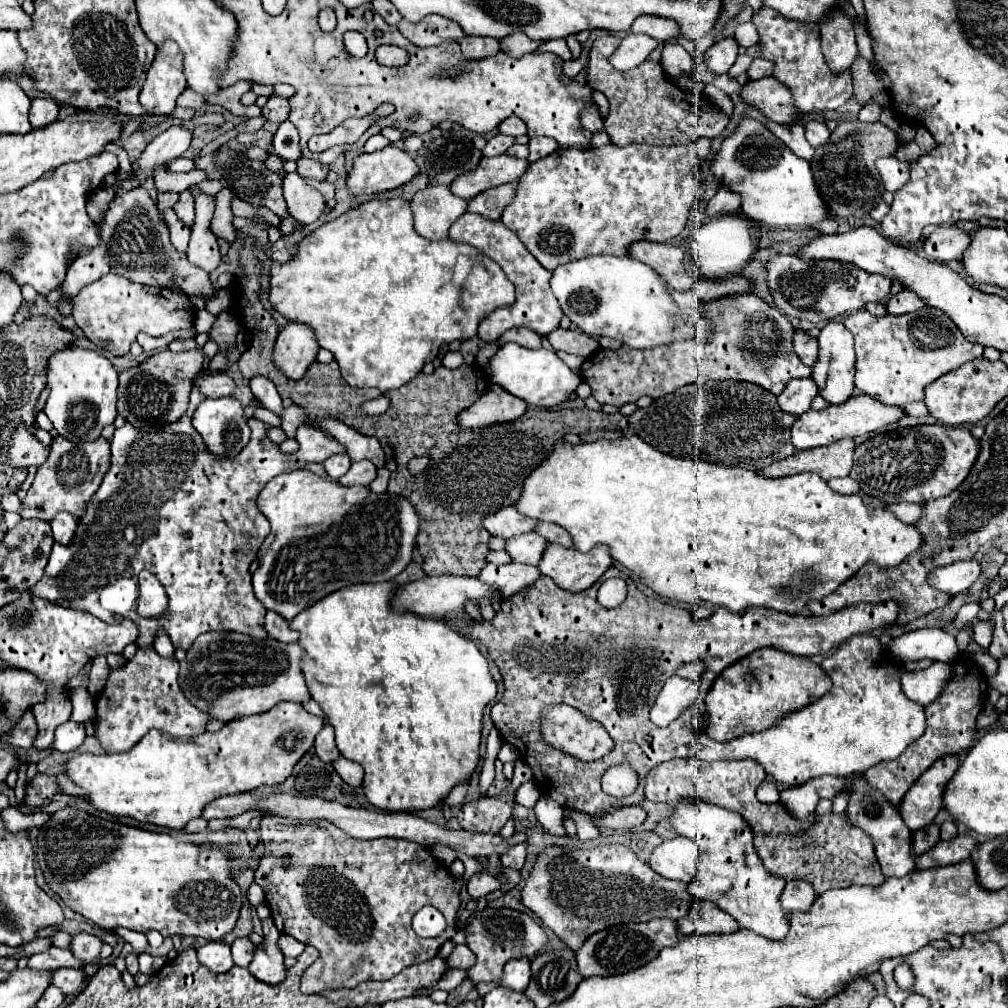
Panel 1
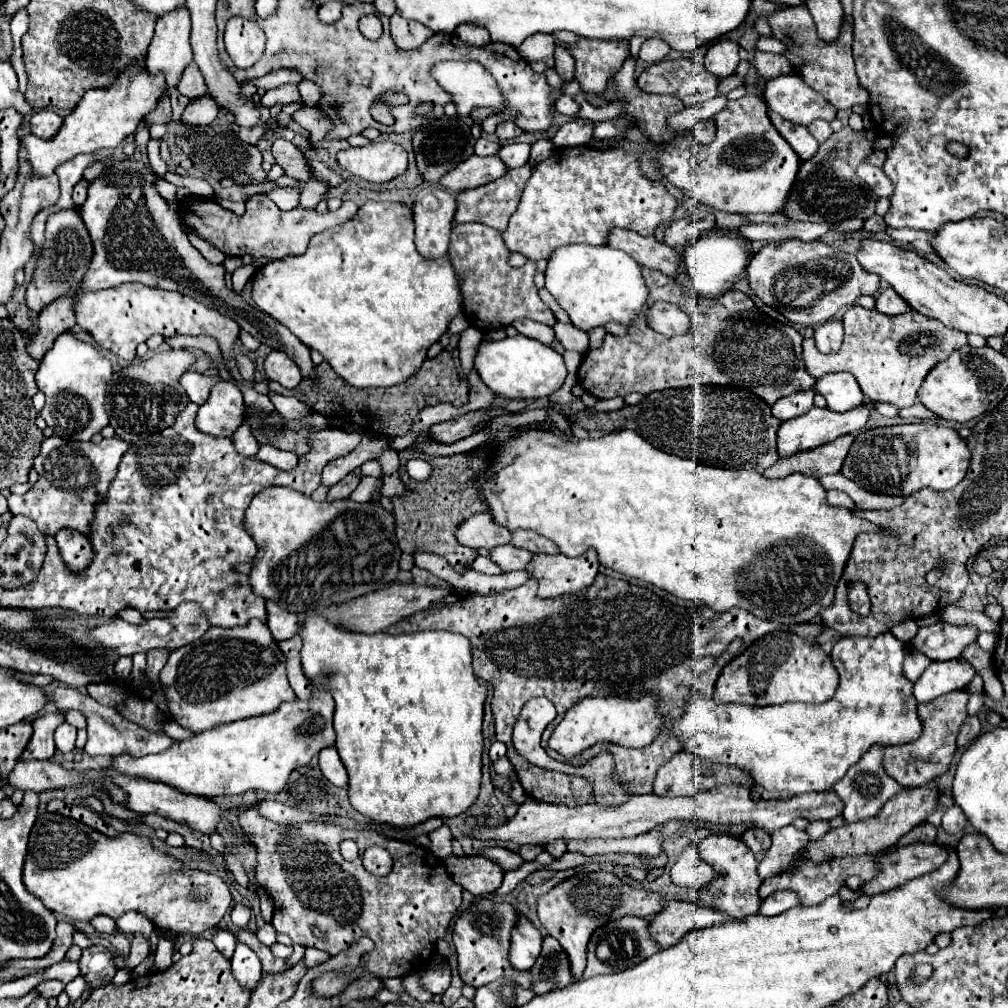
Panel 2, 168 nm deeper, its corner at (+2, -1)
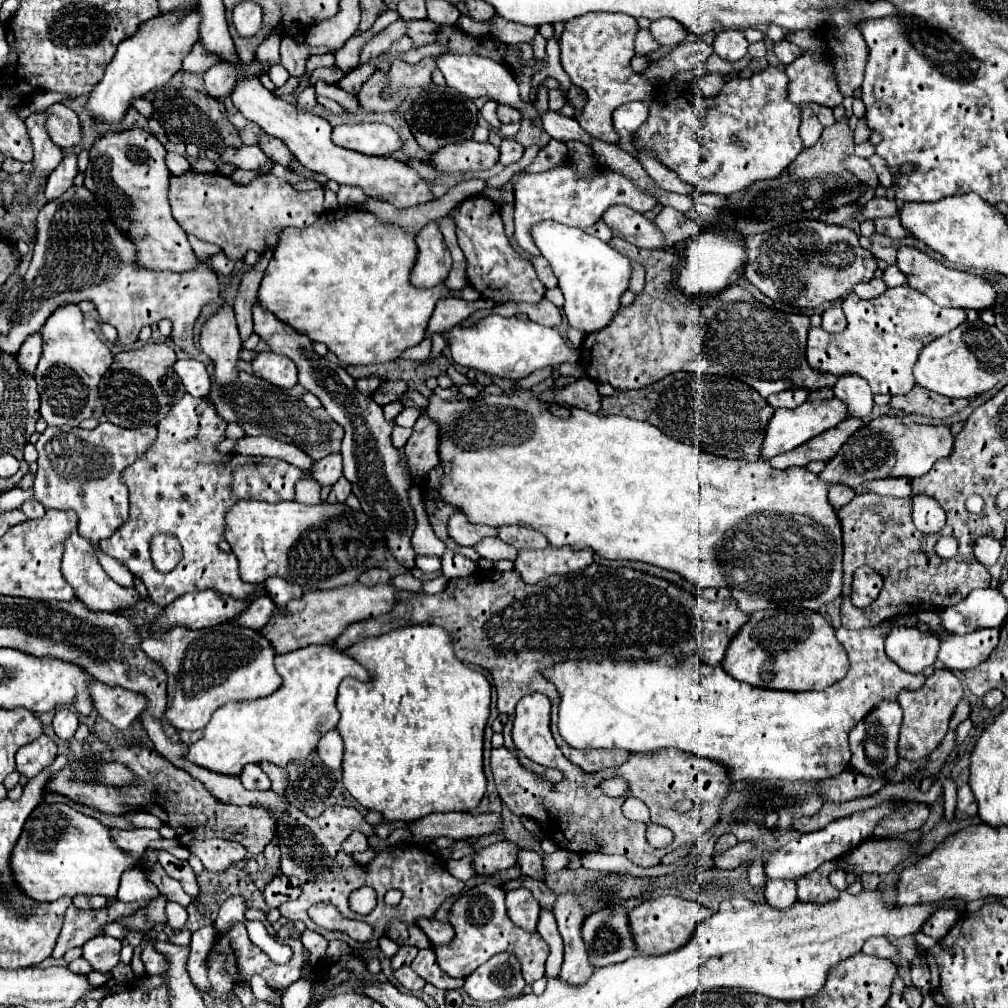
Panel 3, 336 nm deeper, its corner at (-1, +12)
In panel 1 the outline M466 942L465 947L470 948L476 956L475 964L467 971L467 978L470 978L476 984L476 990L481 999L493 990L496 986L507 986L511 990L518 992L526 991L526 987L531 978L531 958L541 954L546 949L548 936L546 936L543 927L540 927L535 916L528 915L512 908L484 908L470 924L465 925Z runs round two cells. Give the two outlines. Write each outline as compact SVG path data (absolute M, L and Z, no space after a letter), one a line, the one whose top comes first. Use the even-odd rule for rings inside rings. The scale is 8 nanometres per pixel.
M484 908L470 924L465 925L465 947L470 948L476 956L475 964L467 971L467 978L474 984L499 981L503 977L506 962L514 958L528 957L541 954L546 949L548 936L540 927L535 916L528 915L512 908Z
M528 957L514 958L506 962L503 970L503 977L499 981L476 984L476 990L481 999L493 990L496 986L507 986L518 992L526 991L531 978L531 959Z

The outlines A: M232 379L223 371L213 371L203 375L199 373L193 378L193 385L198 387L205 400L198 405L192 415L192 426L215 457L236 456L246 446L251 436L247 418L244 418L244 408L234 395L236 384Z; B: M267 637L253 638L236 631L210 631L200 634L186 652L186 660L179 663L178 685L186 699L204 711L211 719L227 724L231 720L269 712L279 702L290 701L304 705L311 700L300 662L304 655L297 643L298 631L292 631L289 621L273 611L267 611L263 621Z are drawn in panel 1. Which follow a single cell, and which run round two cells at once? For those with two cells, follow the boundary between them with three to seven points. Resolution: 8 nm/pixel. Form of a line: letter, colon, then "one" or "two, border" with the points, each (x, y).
A: two, border (233, 394), (216, 398), (205, 398)
B: two, border (267, 637), (273, 637), (278, 641), (296, 643)

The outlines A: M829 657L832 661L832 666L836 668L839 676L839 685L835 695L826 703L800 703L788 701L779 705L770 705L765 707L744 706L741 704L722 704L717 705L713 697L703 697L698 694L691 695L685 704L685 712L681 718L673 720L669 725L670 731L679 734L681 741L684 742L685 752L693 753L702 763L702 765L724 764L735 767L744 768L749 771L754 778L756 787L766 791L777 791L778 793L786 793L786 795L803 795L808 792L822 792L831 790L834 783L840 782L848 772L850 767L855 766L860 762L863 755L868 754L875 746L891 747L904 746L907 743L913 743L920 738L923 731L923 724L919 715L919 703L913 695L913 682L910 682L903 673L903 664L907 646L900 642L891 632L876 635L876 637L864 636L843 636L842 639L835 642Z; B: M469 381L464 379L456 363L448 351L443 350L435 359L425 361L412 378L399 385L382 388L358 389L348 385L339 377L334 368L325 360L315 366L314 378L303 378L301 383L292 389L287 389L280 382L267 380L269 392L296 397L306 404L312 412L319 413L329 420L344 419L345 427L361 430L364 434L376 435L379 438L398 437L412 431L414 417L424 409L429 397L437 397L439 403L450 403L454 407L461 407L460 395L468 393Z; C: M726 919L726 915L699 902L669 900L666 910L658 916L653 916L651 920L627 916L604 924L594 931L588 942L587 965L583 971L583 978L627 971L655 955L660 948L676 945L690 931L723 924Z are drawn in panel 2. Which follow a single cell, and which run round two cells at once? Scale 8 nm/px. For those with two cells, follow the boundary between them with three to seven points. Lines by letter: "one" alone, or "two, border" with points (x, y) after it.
A: one
B: one
C: two, border (650, 920), (648, 929), (652, 938), (660, 947)

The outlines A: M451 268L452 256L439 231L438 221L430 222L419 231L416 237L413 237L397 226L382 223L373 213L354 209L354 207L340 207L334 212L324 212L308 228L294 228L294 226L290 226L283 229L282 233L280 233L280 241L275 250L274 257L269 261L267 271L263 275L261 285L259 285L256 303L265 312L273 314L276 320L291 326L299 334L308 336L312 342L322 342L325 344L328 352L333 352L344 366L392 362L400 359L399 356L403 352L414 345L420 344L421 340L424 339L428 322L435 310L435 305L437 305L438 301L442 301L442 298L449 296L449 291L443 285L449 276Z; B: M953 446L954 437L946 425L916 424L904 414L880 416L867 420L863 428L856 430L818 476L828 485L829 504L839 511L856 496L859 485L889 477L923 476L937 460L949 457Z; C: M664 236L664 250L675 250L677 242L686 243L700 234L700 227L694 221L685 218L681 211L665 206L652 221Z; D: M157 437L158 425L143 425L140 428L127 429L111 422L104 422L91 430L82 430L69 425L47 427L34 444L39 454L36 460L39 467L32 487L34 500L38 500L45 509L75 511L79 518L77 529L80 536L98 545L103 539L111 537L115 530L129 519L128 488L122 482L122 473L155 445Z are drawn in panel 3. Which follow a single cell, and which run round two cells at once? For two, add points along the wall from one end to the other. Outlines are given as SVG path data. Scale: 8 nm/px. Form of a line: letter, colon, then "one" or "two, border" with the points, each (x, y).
A: two, border (415, 237), (416, 257), (409, 273), (410, 283), (426, 288), (442, 286)
B: two, border (828, 485), (843, 484), (856, 490)
C: one
D: one

